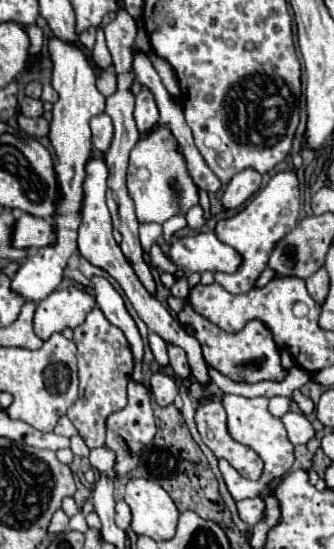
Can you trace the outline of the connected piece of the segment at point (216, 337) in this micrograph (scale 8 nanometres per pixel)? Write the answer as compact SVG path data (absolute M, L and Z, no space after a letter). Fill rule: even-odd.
M184 302L184 308L178 312L178 322L194 330L194 336L202 346L202 354L208 366L212 366L214 370L218 370L220 374L224 374L234 382L256 384L262 380L284 380L288 374L288 370L280 362L280 352L270 328L266 328L266 324L260 320L250 320L240 332L230 334L214 326L210 320L194 312L194 308L190 308L188 302Z

